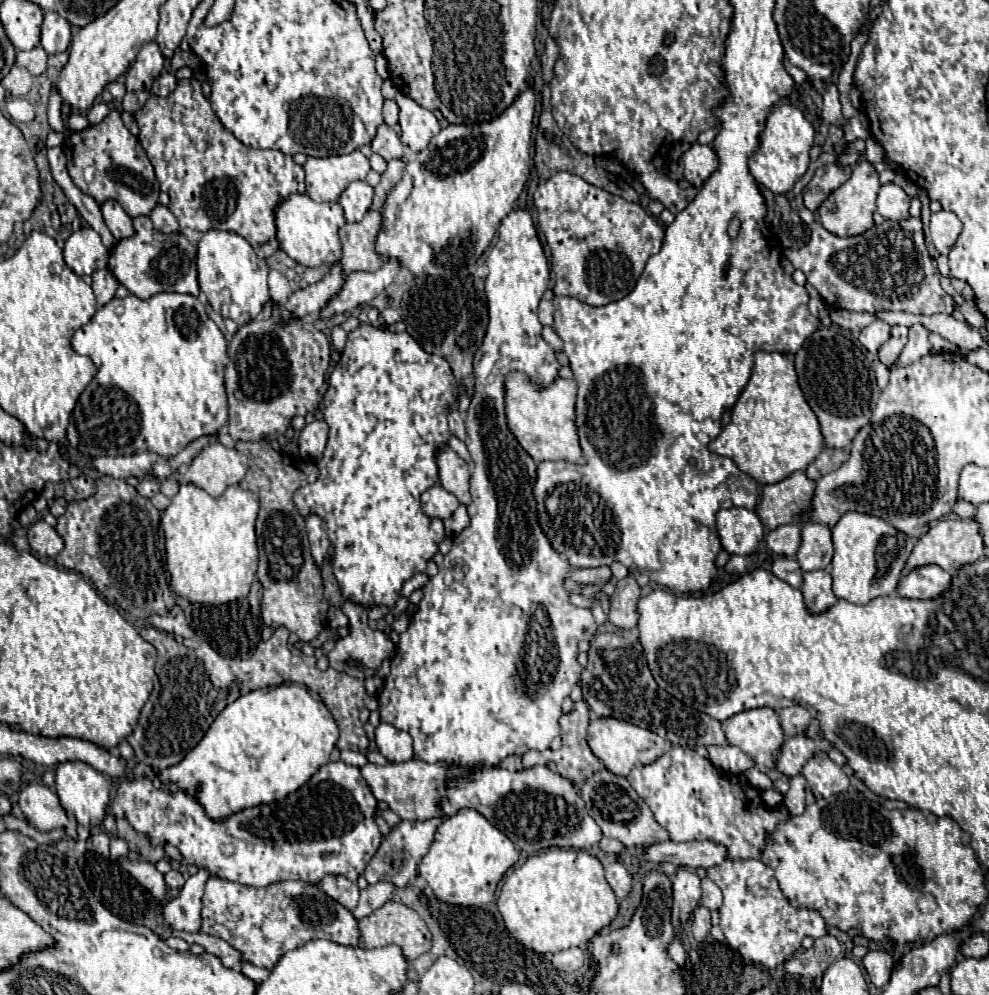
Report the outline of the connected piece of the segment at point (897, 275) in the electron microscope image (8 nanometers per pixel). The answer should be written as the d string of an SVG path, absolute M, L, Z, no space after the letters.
M907 218L903 222L885 220L865 234L849 238L827 232L819 222L809 224L809 228L811 240L799 250L787 248L783 254L807 276L807 282L817 288L829 306L869 314L879 310L901 310L923 316L953 312L955 302L939 286L941 274L925 248L919 218Z

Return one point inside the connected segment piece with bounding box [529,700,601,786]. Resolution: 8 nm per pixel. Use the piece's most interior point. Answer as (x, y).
(574, 760)

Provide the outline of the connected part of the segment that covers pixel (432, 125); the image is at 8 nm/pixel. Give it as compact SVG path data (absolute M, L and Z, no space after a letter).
M397 92L395 102L399 106L399 126L401 126L401 142L409 146L413 152L427 148L429 140L441 130L437 118L431 110L419 106L409 96Z

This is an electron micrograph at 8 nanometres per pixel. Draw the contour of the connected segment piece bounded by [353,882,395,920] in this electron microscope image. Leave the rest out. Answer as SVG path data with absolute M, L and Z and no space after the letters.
M381 882L381 884L369 886L367 890L361 890L361 898L359 898L357 908L353 910L353 916L357 920L369 916L373 910L377 910L379 906L383 906L393 896L393 890L395 890L395 886L387 884L387 882Z

